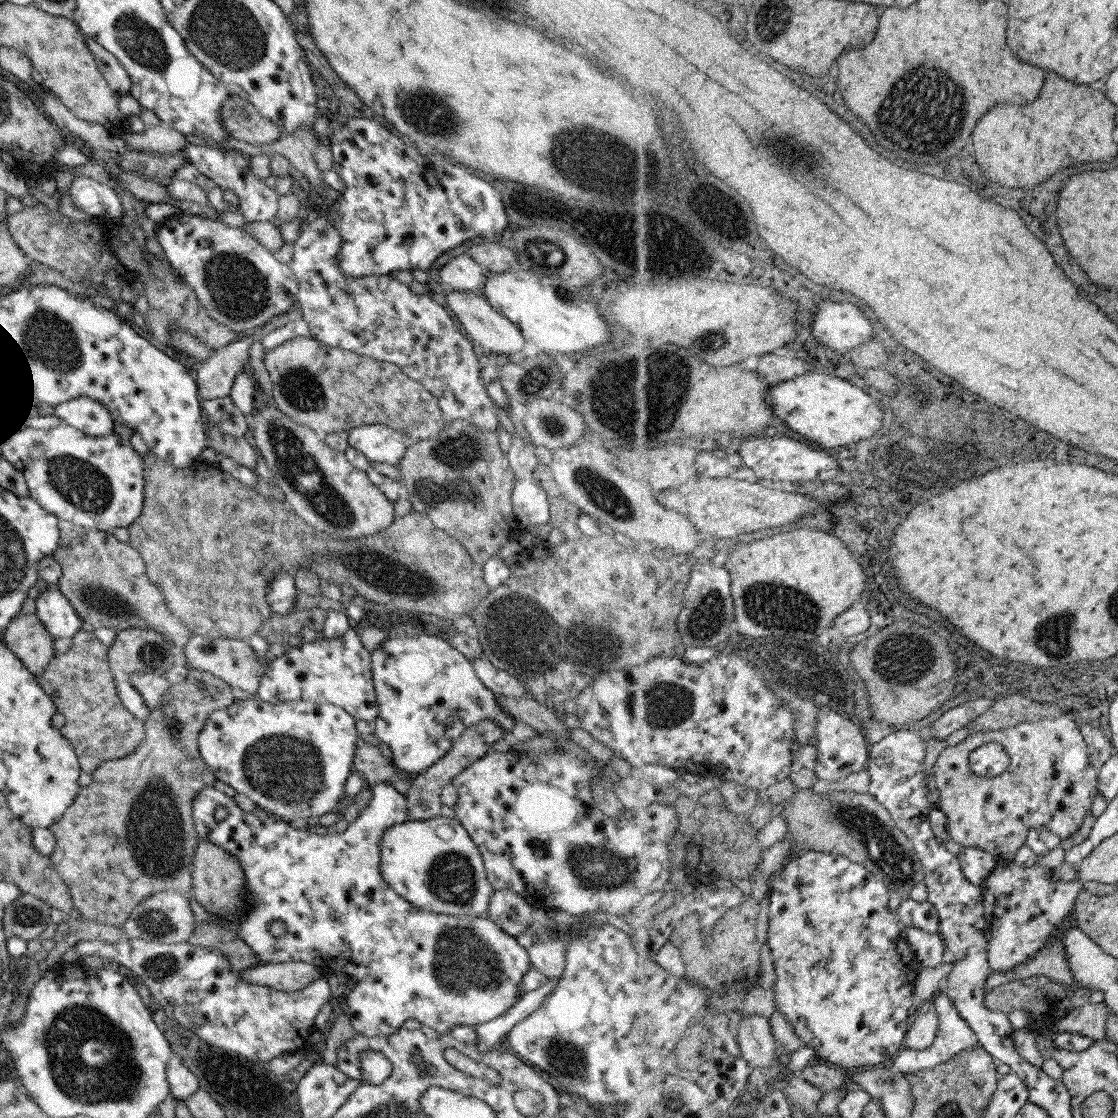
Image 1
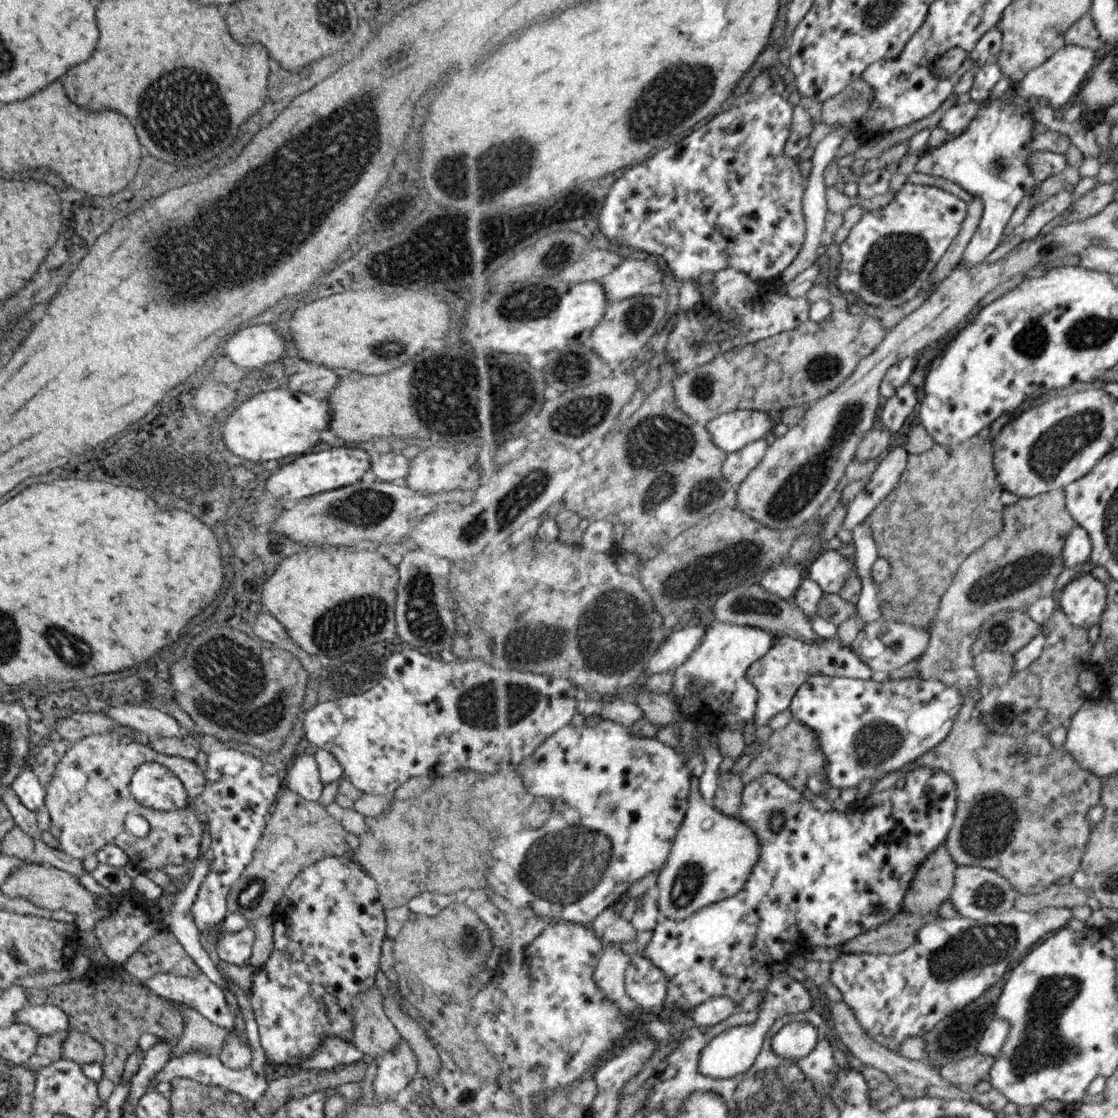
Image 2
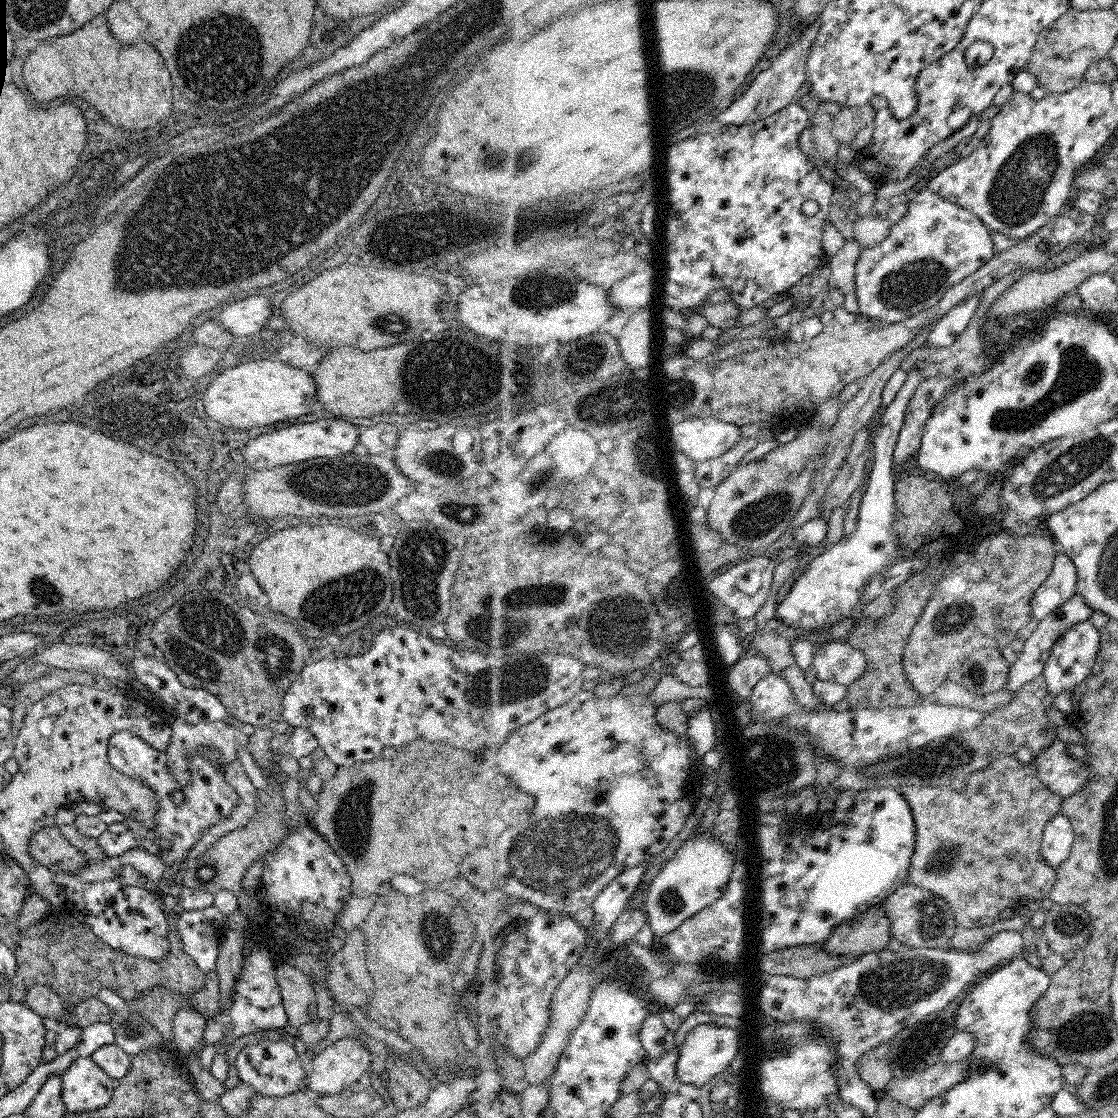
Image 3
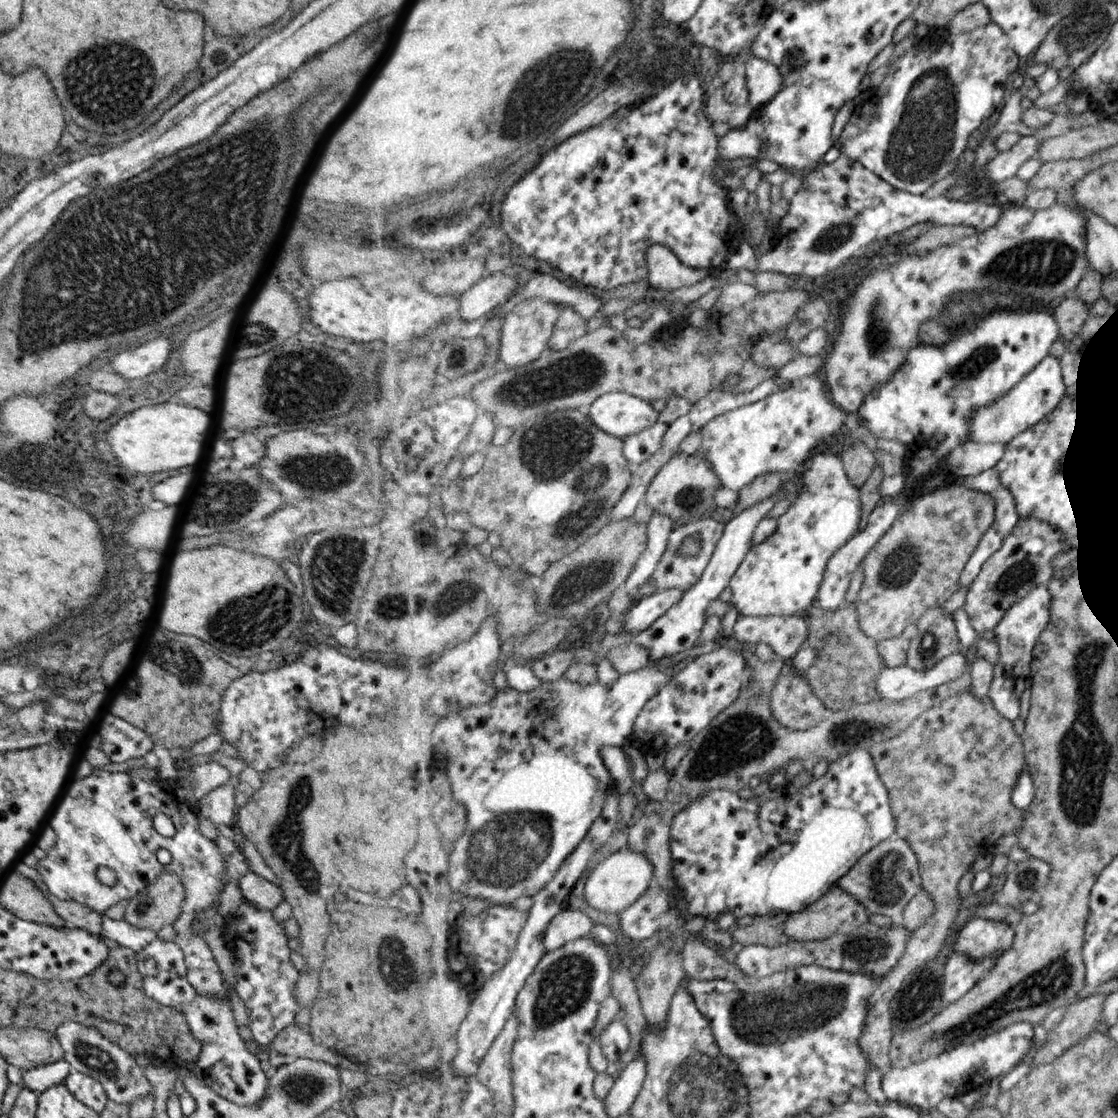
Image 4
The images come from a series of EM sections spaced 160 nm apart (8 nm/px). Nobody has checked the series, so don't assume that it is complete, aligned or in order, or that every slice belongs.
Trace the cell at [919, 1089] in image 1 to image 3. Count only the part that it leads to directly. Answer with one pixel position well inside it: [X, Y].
[150, 1107]

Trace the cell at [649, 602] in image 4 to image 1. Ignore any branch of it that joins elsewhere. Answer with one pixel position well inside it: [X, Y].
[500, 684]

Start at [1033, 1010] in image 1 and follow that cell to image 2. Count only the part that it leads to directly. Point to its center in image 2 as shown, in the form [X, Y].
[125, 1009]

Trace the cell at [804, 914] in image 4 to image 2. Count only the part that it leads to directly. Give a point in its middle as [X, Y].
[935, 880]

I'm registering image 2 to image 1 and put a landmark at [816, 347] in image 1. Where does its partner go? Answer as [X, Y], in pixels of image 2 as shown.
[307, 359]

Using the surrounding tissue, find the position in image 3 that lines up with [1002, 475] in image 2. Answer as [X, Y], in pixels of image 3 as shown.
[989, 507]

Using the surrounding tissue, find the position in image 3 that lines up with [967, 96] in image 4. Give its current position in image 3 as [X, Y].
[1077, 146]

